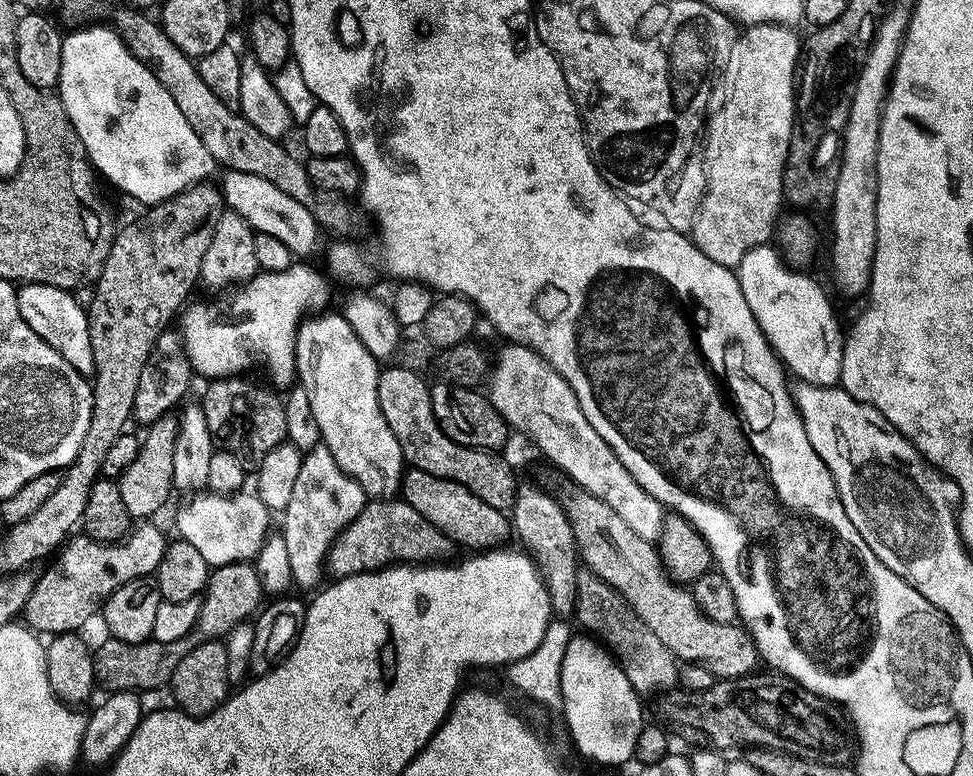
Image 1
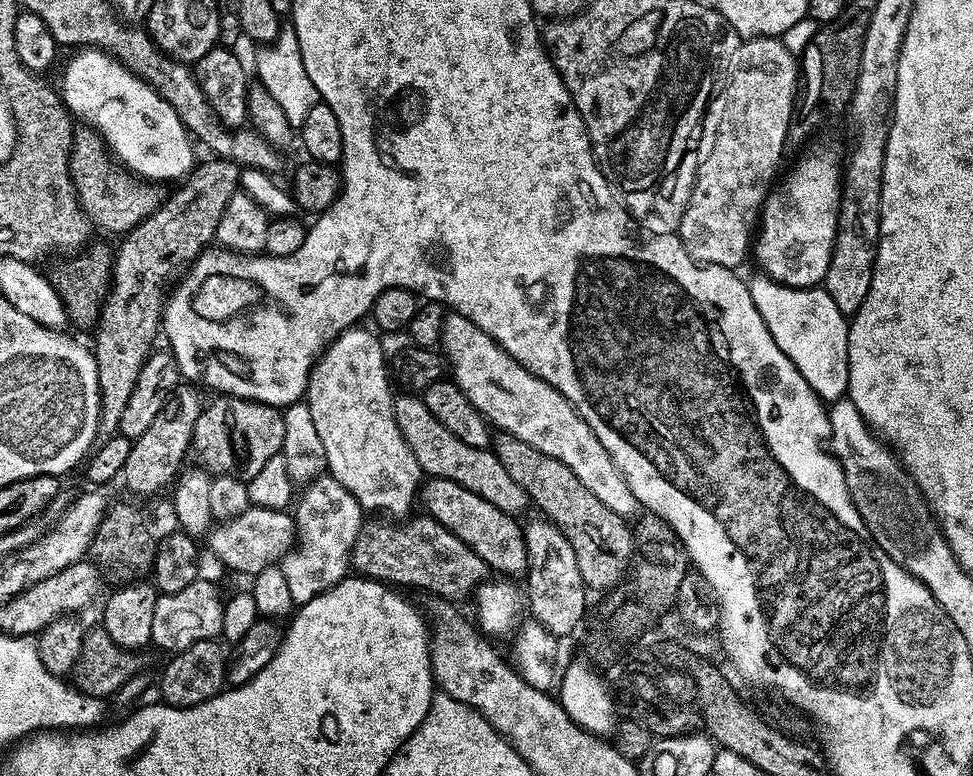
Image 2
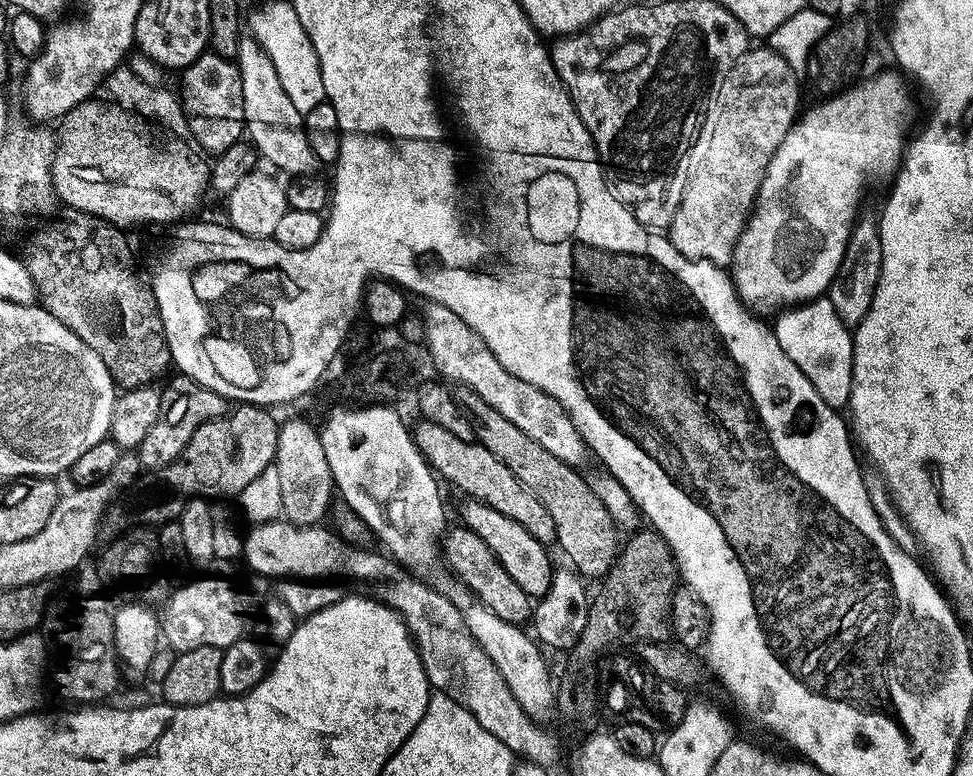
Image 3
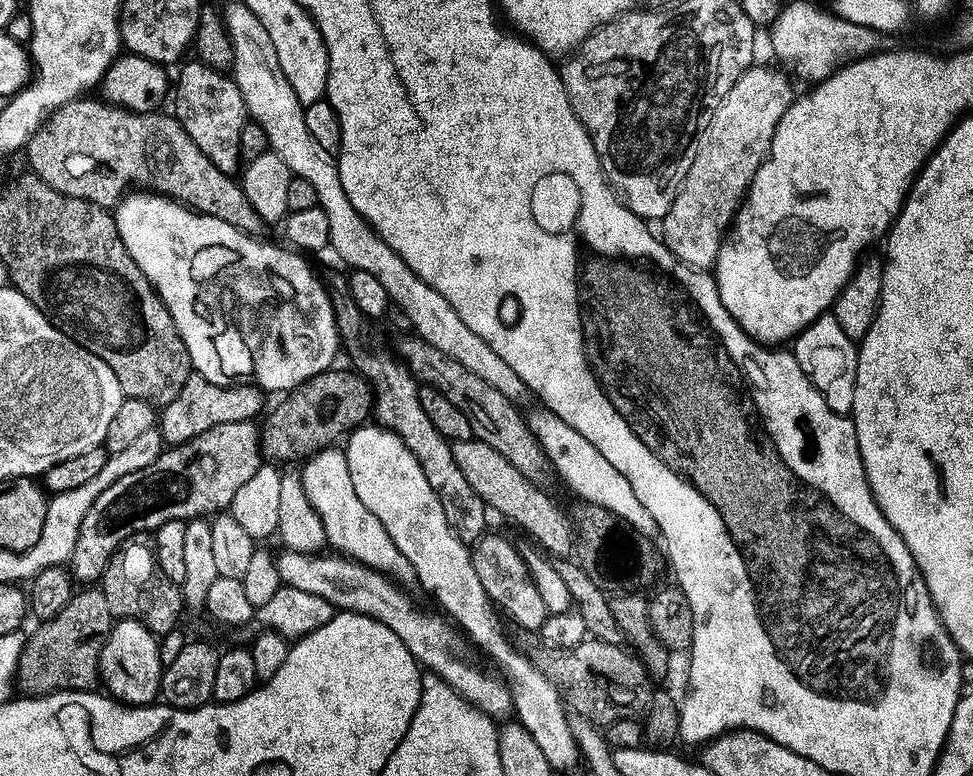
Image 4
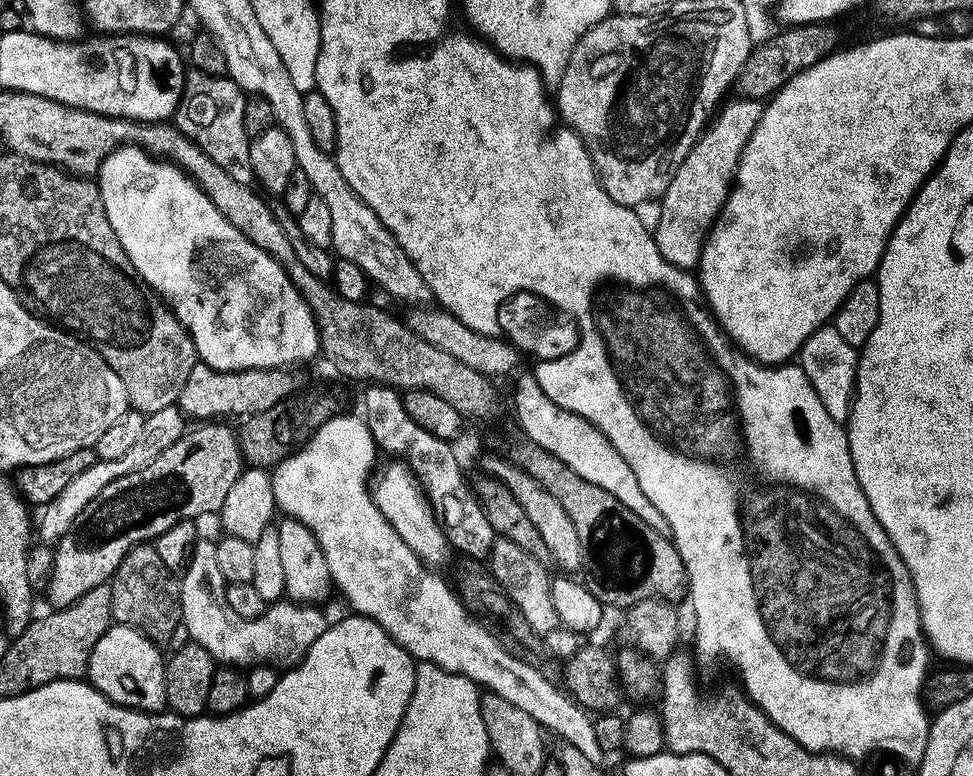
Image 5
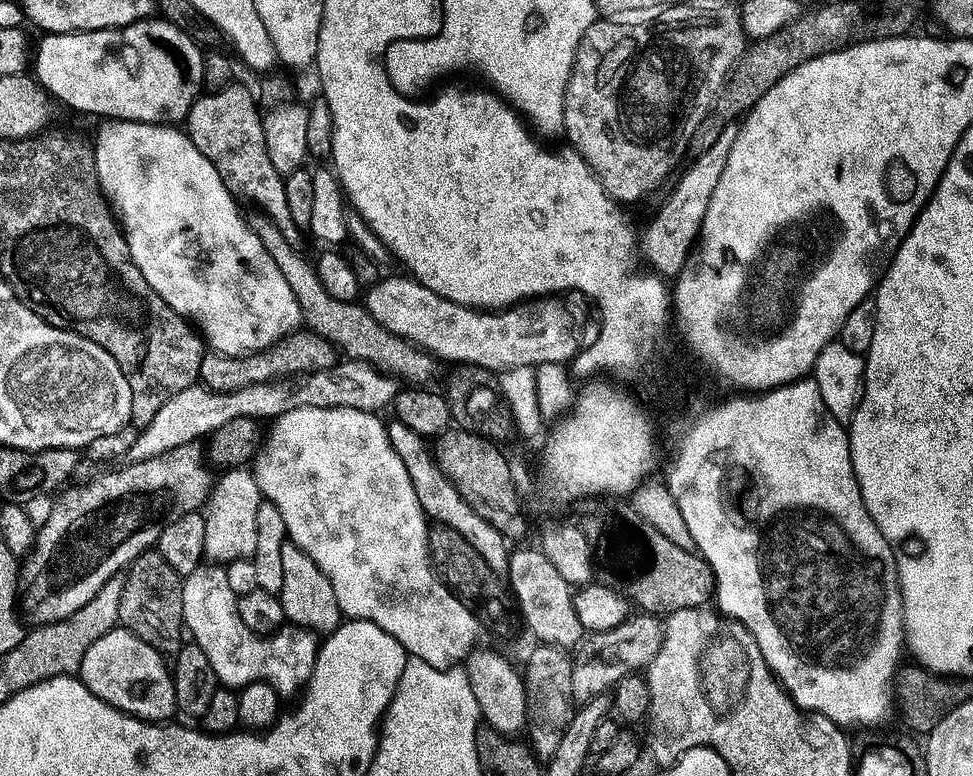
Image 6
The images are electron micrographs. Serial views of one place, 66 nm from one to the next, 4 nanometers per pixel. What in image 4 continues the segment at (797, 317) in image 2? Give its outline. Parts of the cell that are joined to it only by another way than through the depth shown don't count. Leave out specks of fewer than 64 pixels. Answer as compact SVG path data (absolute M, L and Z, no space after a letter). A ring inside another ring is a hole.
M835 315L823 316L820 320L814 321L806 331L801 332L794 341L794 355L806 378L810 378L810 382L819 390L822 398L826 398L826 406L830 406L834 414L851 417L854 410L854 390L858 382L860 353L857 341L846 338L842 326L838 326Z

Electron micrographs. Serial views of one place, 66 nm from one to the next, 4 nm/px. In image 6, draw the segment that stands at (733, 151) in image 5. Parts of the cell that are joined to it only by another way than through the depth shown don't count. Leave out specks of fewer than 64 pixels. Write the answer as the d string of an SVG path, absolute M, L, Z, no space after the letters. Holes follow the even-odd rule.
M727 143L715 144L709 152L695 157L688 168L688 173L676 184L676 193L664 204L664 209L656 216L656 221L642 236L642 256L653 264L655 271L665 278L679 277L688 267L690 257L697 247L700 231L706 222L706 214L710 210L710 202L714 194L721 191L720 184L726 180L730 168Z

